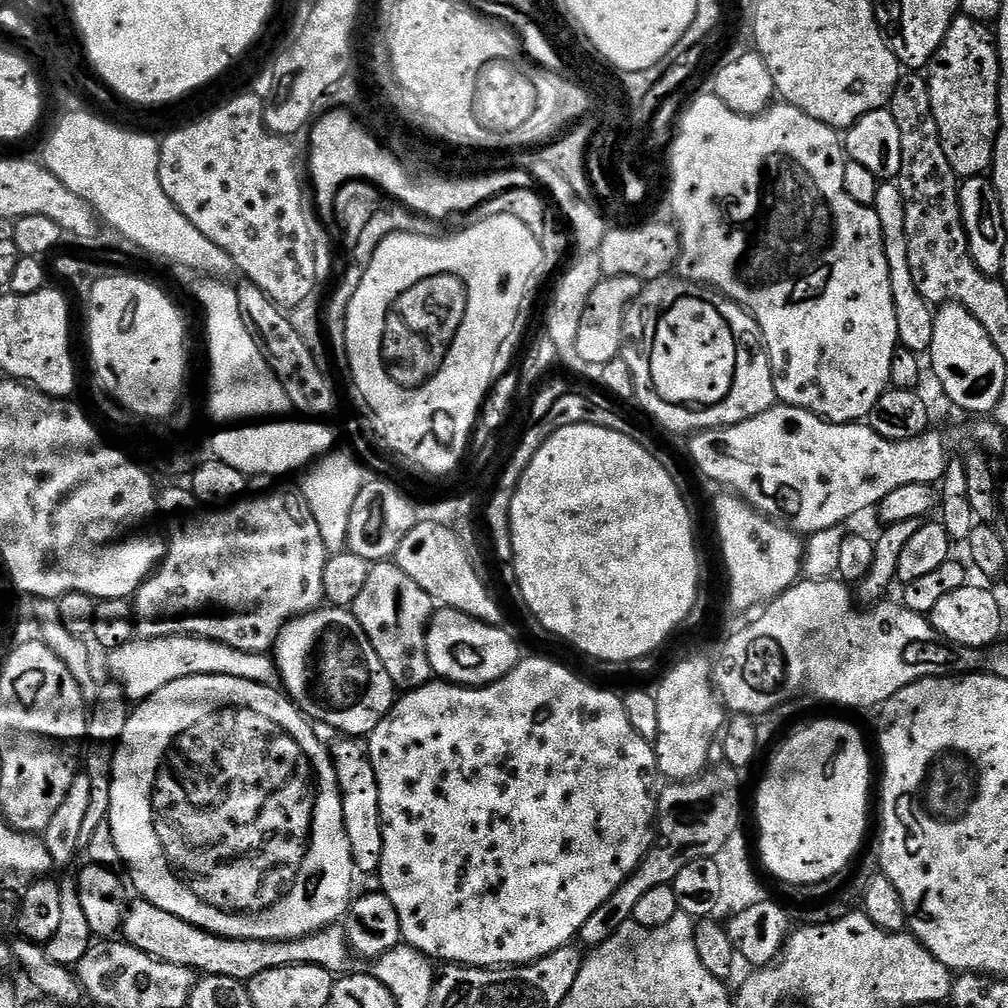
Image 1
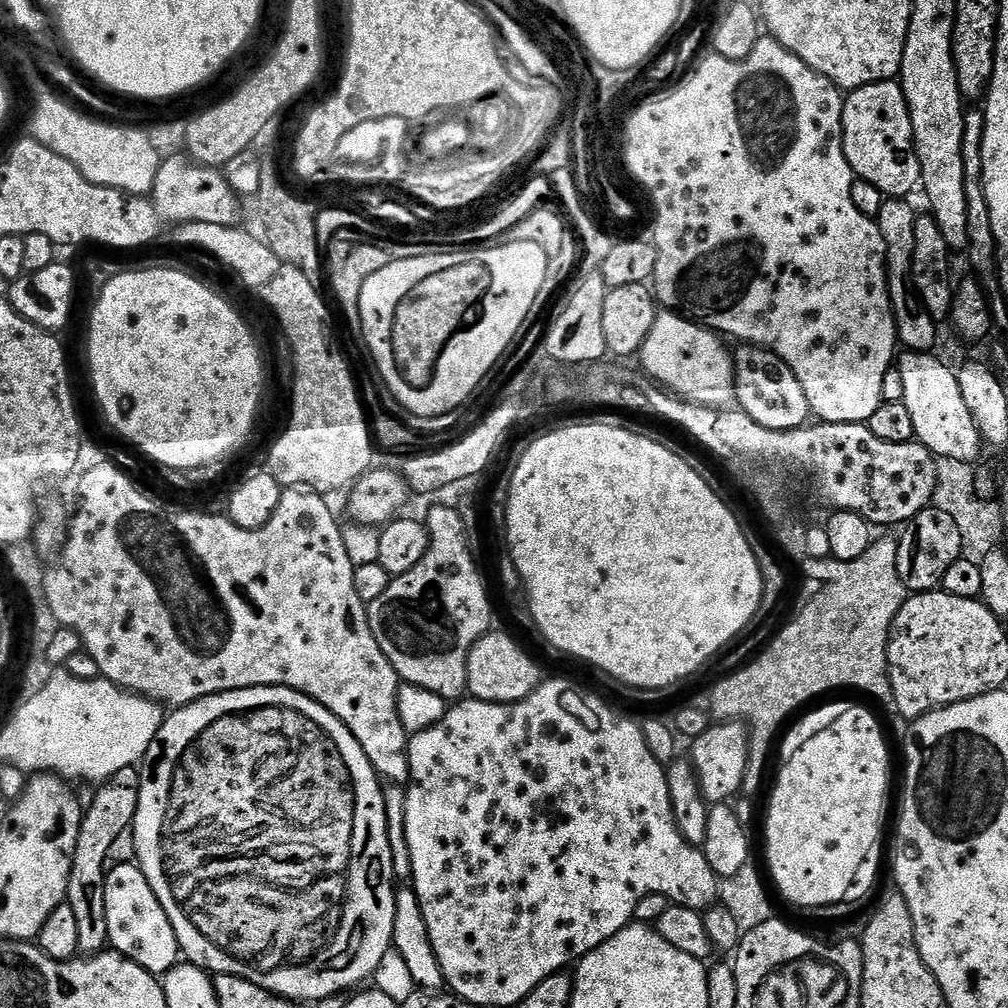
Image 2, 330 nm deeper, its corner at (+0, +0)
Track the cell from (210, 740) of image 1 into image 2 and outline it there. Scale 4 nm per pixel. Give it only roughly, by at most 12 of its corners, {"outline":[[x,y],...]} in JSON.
{"outline":[[292,688],[169,711],[135,863],[187,963],[359,989],[385,785]]}

